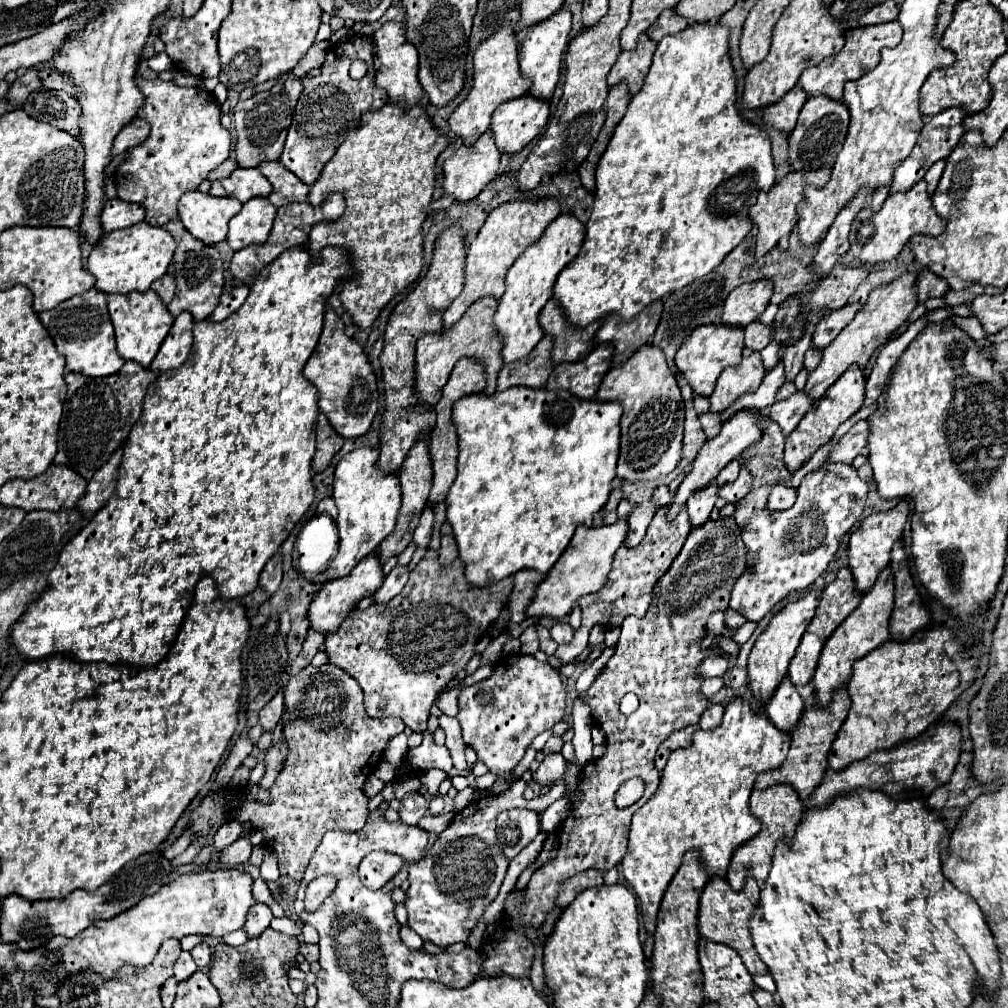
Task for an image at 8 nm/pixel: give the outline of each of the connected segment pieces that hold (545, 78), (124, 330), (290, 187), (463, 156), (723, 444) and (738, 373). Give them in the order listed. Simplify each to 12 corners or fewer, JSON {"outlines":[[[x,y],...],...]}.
{"outlines":[[[571,12],[527,30],[519,46],[529,94],[553,96],[561,78]],[[157,292],[107,296],[117,352],[149,366],[173,326]],[[261,162],[273,184],[269,202],[307,202],[309,186],[281,162]],[[487,130],[443,164],[443,190],[471,202],[499,168]],[[741,410],[699,450],[667,510],[675,520],[695,490],[709,486],[763,432]],[[757,352],[725,368],[709,396],[711,412],[727,410],[757,390],[765,368]]]}

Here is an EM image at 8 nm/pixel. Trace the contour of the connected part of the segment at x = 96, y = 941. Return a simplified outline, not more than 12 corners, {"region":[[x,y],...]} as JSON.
{"region":[[199,870],[75,938],[15,950],[23,988],[147,966],[167,938],[243,928],[253,878]]}

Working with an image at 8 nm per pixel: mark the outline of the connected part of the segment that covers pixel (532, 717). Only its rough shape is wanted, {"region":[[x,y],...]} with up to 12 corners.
{"region":[[513,654],[461,692],[463,742],[519,764],[565,712],[549,662]]}

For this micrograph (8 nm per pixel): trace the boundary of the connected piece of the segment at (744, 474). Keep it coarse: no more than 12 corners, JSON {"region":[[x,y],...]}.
{"region":[[741,468],[733,484],[719,488],[719,496],[735,504],[751,490],[749,470]]}

